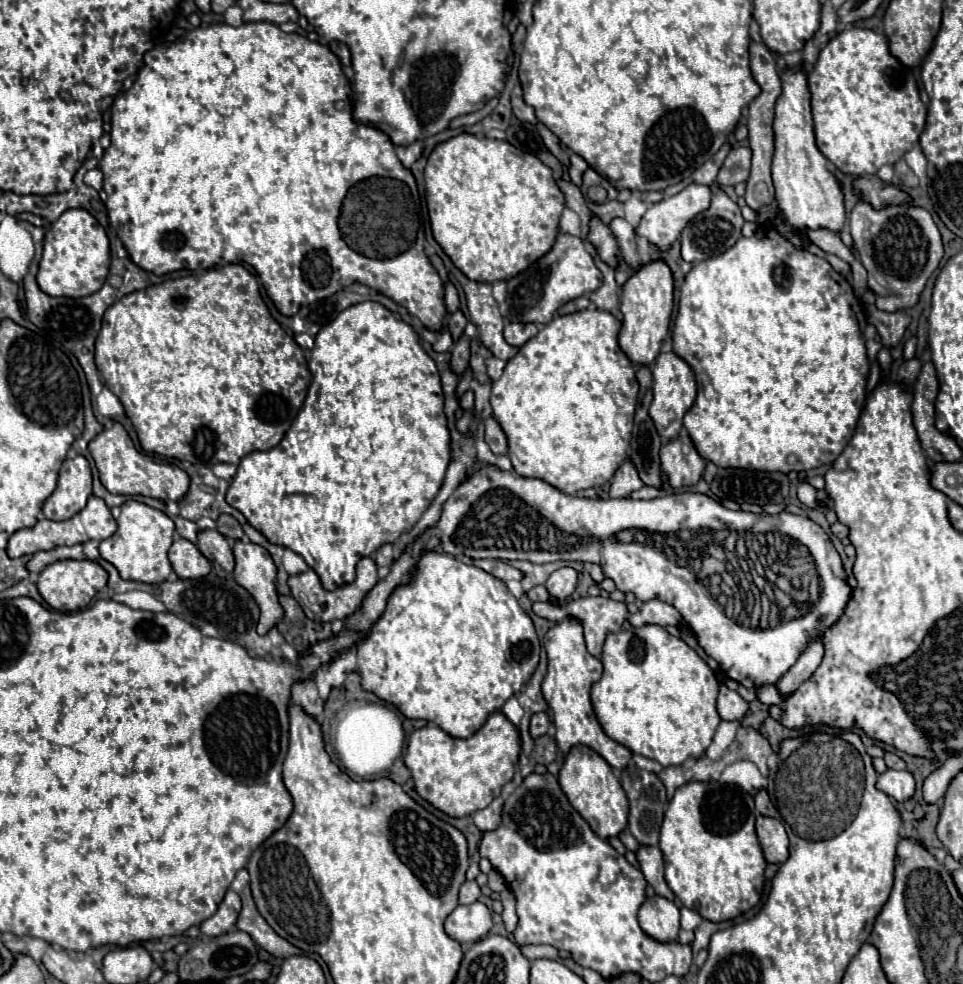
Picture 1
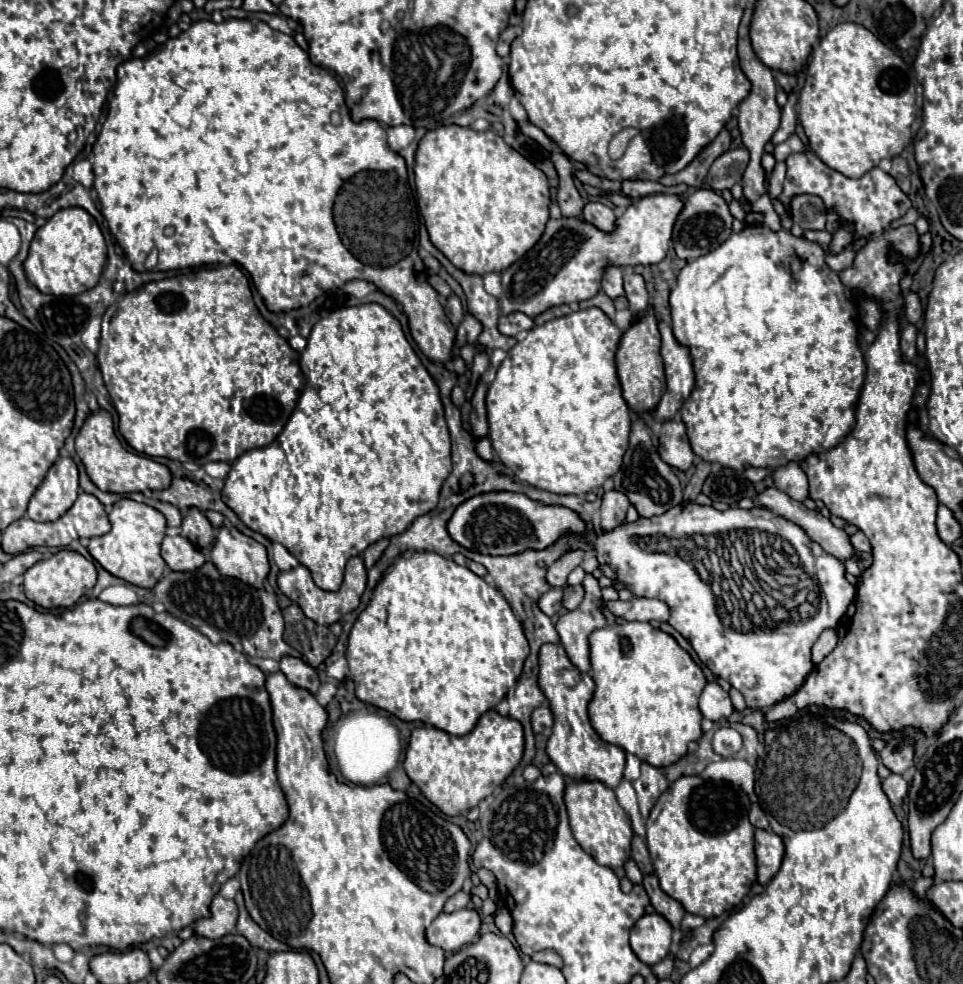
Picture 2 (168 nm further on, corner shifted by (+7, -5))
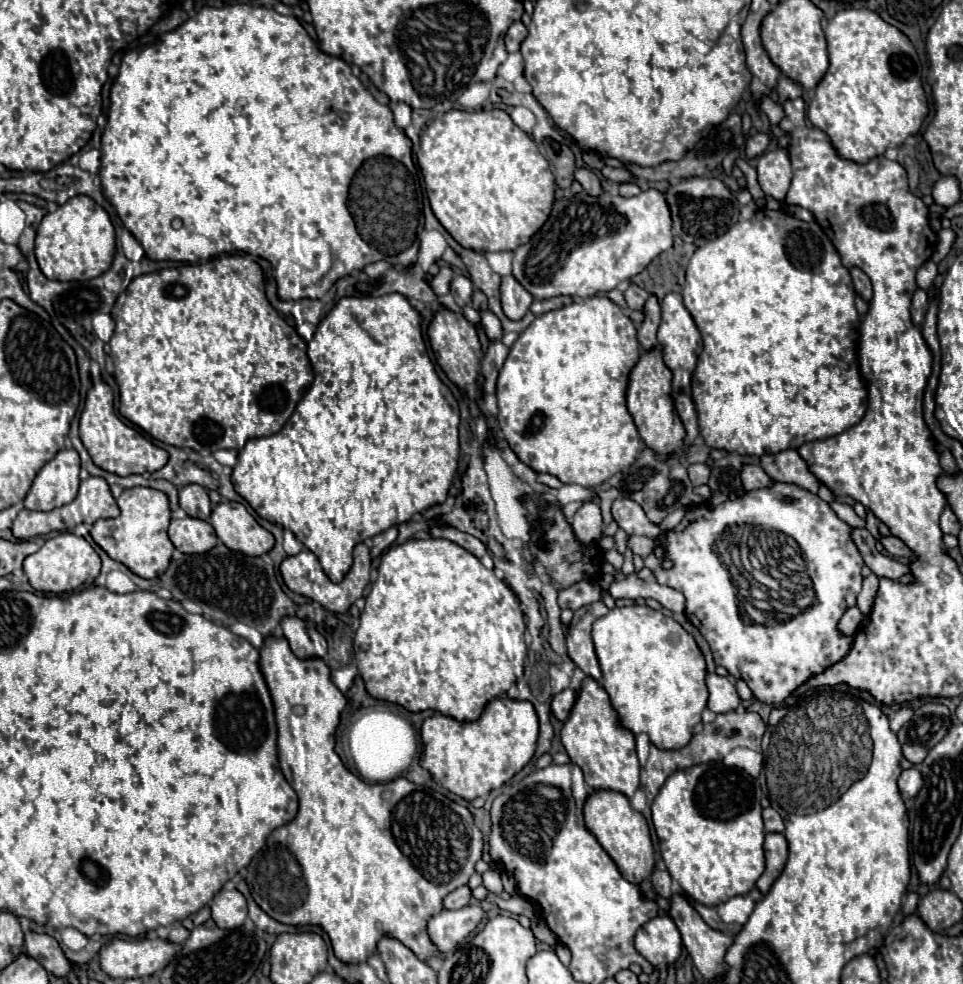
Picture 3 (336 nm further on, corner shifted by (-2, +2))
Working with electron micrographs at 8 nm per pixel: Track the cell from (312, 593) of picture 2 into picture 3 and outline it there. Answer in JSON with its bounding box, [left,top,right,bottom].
[280,544,370,614]

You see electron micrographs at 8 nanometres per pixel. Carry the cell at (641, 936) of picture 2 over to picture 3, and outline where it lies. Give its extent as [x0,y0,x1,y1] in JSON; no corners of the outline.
[636,916,682,964]

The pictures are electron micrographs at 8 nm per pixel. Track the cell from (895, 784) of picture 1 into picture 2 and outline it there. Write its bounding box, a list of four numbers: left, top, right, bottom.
[883,773,907,805]

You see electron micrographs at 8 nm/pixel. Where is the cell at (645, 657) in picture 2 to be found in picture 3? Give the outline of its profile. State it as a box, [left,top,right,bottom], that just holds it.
[592,606,708,748]

